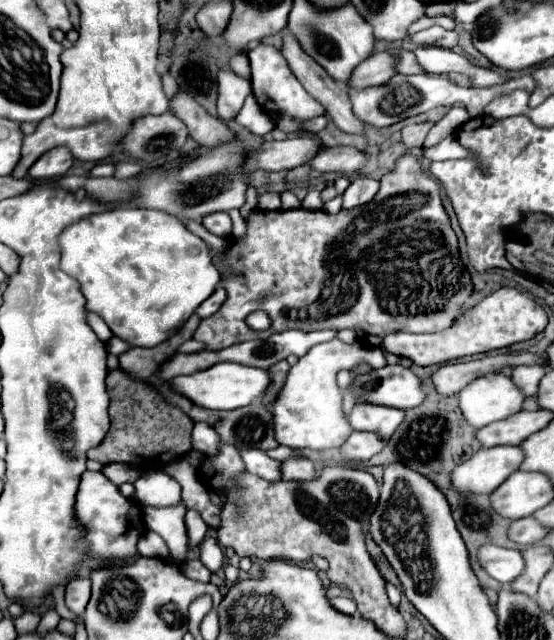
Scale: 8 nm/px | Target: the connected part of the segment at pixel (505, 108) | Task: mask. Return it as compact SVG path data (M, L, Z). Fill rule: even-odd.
M512 90L506 96L500 96L496 100L492 100L486 106L486 114L500 120L500 118L510 118L510 116L518 116L518 114L528 114L528 92L526 90Z

